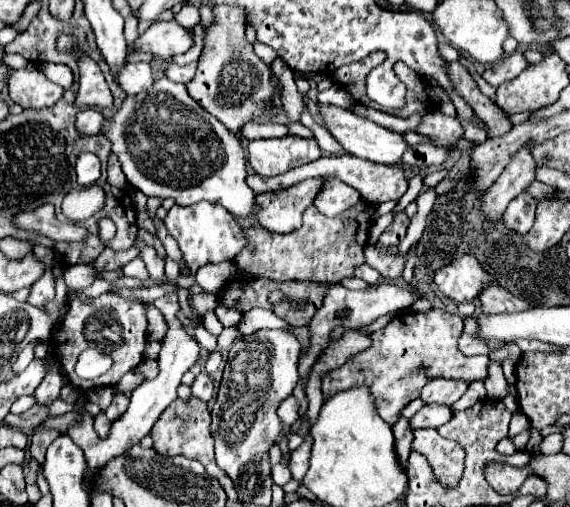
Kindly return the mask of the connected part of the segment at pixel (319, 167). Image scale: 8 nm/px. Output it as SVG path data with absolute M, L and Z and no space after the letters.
M347 153L341 155L341 157L321 157L321 159L313 161L313 163L297 167L295 171L289 171L287 175L281 175L281 177L263 179L263 177L259 177L255 173L249 173L247 183L255 193L269 193L269 191L283 191L283 189L293 187L295 183L305 181L309 177L327 177L327 175L339 177L343 183L355 187L369 205L379 205L379 203L385 203L385 201L397 201L407 191L407 179L405 179L403 169L399 165L393 165L393 167L379 165L379 163L371 163L371 161L365 161L365 159L359 159L355 155L347 155Z

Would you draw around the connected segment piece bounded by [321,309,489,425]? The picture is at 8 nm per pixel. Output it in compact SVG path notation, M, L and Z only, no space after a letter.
M431 309L427 313L399 313L385 329L371 333L371 347L347 359L341 367L323 373L323 401L351 387L367 387L375 399L379 417L393 425L399 421L407 403L421 395L427 381L435 377L463 379L467 383L487 377L489 357L463 357L457 349L457 339L463 331L463 317Z

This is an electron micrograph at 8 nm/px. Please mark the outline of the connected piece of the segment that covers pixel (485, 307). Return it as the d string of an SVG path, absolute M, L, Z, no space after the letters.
M487 287L481 295L481 309L486 314L515 313L515 311L527 311L533 305L511 295L503 287Z

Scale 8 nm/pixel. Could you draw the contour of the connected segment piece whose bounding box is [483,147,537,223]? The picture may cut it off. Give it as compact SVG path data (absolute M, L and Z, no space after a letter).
M523 147L483 197L483 215L487 221L497 223L501 219L509 201L535 181L535 169L537 165L531 151Z

